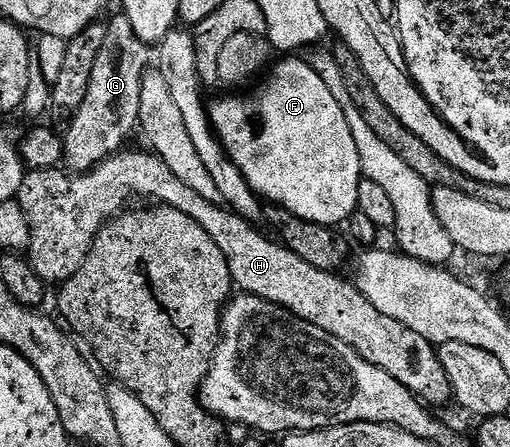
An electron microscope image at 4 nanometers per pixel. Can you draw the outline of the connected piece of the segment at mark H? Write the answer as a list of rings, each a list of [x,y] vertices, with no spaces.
[[[122,150],[115,156],[108,156],[102,164],[95,166],[90,172],[80,174],[70,174],[60,167],[26,171],[23,184],[17,191],[16,202],[23,210],[31,236],[27,259],[32,264],[35,274],[45,281],[46,285],[60,286],[74,276],[83,266],[89,247],[92,246],[93,239],[97,237],[101,227],[114,216],[126,211],[132,205],[129,203],[138,196],[141,202],[156,202],[158,205],[179,210],[187,218],[195,218],[195,222],[199,222],[199,226],[203,226],[203,230],[211,234],[211,242],[215,242],[215,246],[219,246],[219,250],[223,252],[223,258],[229,263],[233,283],[242,293],[258,296],[267,302],[286,308],[296,319],[311,322],[319,326],[319,330],[327,330],[331,338],[347,342],[347,346],[351,346],[364,360],[371,362],[371,366],[387,370],[391,378],[403,382],[403,386],[407,386],[407,390],[411,390],[413,395],[426,405],[445,404],[453,400],[451,382],[447,382],[447,373],[443,371],[443,362],[439,362],[435,345],[427,338],[423,338],[423,334],[415,334],[415,330],[403,326],[403,322],[395,322],[395,318],[379,314],[379,310],[375,310],[375,306],[371,306],[371,302],[363,298],[363,294],[352,279],[344,280],[337,272],[324,272],[311,266],[311,262],[303,262],[299,254],[291,254],[291,250],[287,250],[284,244],[276,239],[268,240],[263,233],[253,229],[256,227],[250,221],[237,216],[228,207],[207,202],[207,198],[199,198],[199,194],[195,194],[191,186],[179,182],[179,178],[175,178],[175,174],[167,170],[167,162],[153,155],[152,151],[129,151]]]

